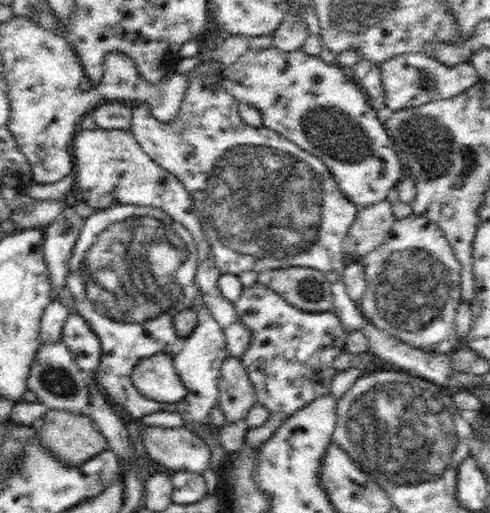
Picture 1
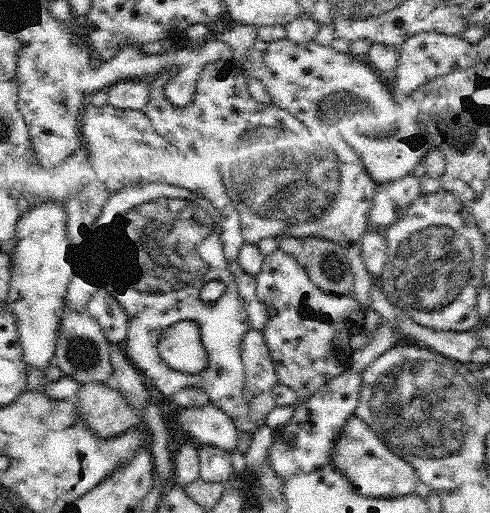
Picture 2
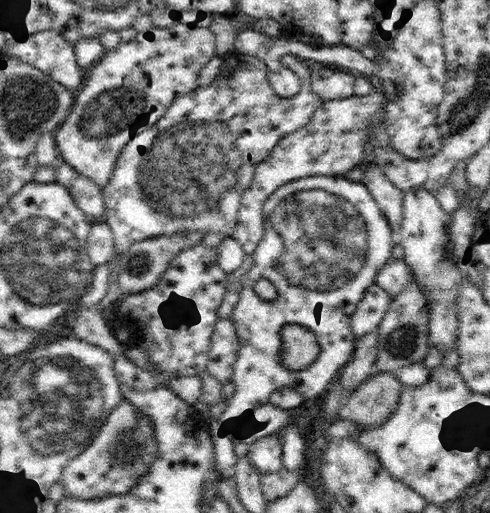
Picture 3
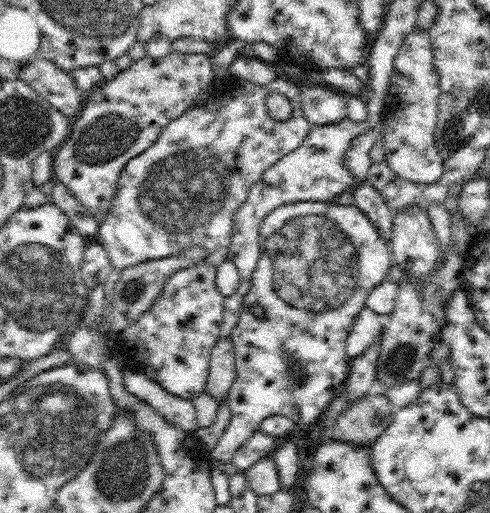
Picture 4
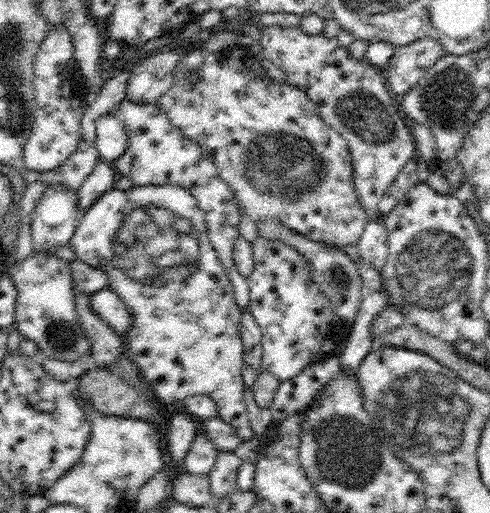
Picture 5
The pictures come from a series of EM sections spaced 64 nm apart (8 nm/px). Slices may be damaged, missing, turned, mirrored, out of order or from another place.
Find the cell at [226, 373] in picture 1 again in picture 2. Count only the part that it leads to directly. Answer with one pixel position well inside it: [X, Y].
[261, 377]

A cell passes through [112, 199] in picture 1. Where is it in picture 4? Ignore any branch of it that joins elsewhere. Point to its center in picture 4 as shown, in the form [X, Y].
[314, 172]

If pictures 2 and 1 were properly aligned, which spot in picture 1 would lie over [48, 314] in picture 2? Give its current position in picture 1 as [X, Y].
[22, 335]

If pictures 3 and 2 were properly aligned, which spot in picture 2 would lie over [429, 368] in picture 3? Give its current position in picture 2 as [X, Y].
[54, 376]

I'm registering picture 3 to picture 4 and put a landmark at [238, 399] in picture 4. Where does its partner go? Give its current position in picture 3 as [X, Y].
[242, 374]

